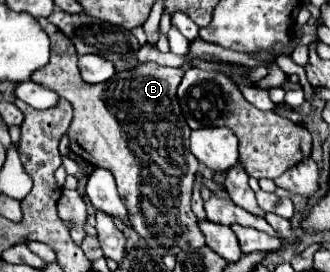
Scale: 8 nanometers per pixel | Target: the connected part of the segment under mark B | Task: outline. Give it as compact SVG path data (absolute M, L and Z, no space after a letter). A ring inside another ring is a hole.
M39 20L43 30L51 38L51 60L45 68L33 72L31 80L43 84L45 88L55 90L61 98L69 100L73 106L73 122L67 130L69 148L73 154L81 156L93 166L105 168L113 174L117 192L127 206L129 222L133 224L135 232L157 250L159 256L165 254L179 254L187 248L201 248L205 246L205 238L199 230L199 220L191 210L191 194L193 194L193 180L199 172L199 160L189 152L189 126L181 116L181 108L177 102L177 86L183 78L181 68L167 68L155 62L139 64L133 70L125 70L113 76L113 80L105 84L91 86L81 80L77 70L77 52L73 42L51 22Z

